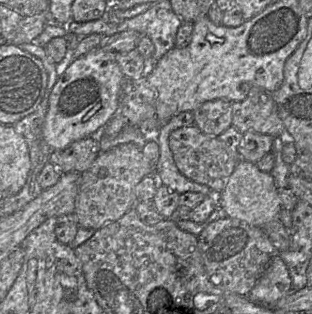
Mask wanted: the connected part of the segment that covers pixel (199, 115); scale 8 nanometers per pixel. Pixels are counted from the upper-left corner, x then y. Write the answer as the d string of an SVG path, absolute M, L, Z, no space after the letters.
M225 99L206 101L193 111L194 123L206 135L218 136L232 125L232 102Z

